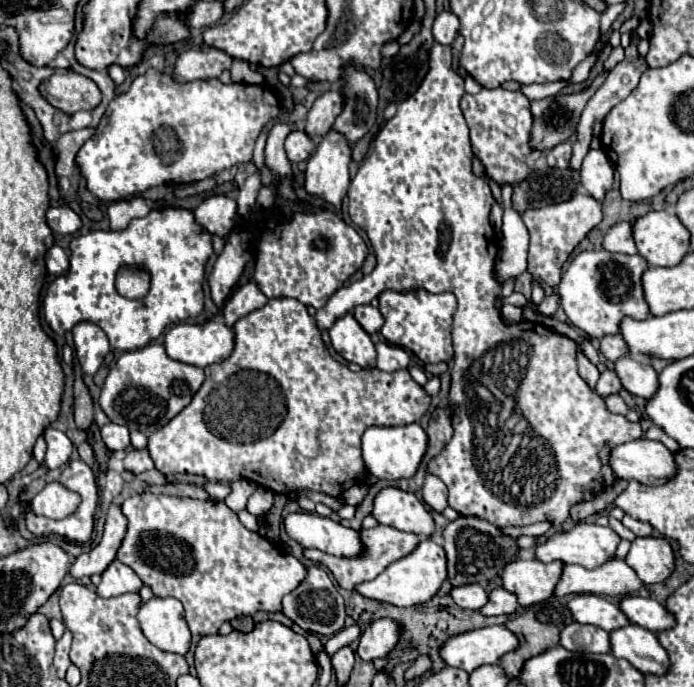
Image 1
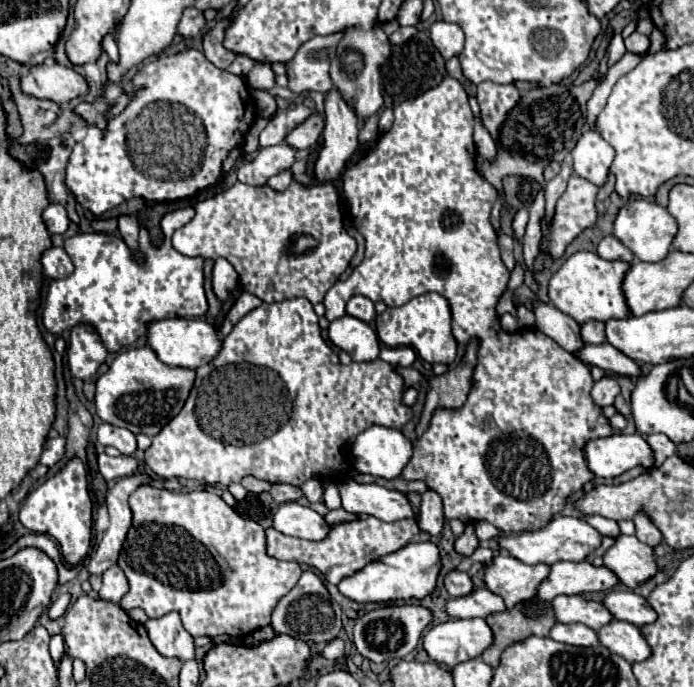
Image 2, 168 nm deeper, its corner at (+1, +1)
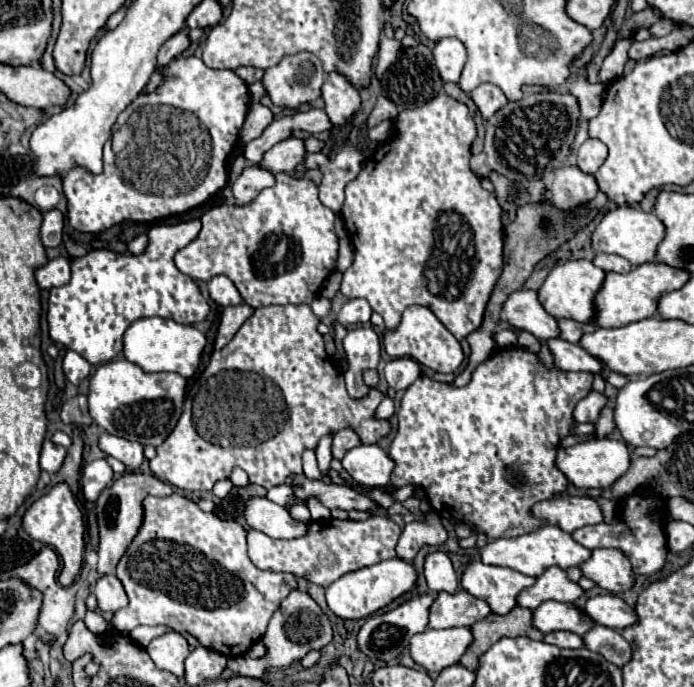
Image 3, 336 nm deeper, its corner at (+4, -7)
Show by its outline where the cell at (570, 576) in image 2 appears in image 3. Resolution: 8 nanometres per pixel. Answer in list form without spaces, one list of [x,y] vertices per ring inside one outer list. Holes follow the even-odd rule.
[[[552,566],[540,578],[536,578],[534,586],[530,586],[518,594],[518,604],[524,608],[530,608],[530,610],[536,610],[546,600],[572,604],[582,594],[584,594],[584,590],[580,588],[578,582],[572,582],[562,568]]]

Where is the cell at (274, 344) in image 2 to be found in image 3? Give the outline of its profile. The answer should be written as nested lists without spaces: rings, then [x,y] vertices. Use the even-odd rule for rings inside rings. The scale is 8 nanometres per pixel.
[[[304,304],[256,308],[232,342],[222,350],[214,350],[206,370],[190,388],[176,428],[156,448],[156,456],[150,460],[154,476],[184,490],[210,492],[216,482],[228,480],[238,466],[248,474],[252,484],[270,490],[280,484],[292,484],[292,478],[302,474],[304,450],[316,450],[320,438],[326,434],[350,428],[360,436],[362,444],[376,442],[374,434],[380,434],[380,438],[388,436],[392,430],[390,422],[376,418],[376,408],[384,400],[384,394],[370,388],[366,396],[350,398],[342,372],[334,370],[324,350],[322,334],[316,330],[318,322],[312,308]]]

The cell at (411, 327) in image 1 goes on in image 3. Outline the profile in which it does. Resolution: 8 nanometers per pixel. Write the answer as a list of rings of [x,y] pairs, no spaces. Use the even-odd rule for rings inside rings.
[[[408,306],[402,314],[400,324],[394,330],[382,332],[384,352],[390,358],[414,358],[416,362],[432,368],[434,372],[456,372],[464,360],[460,342],[446,330],[446,326],[436,318],[436,314],[426,306]]]

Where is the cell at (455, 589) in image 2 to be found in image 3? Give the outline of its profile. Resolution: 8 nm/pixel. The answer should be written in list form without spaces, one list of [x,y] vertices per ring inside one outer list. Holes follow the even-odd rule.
[[[434,552],[426,556],[424,564],[424,574],[428,580],[428,588],[432,592],[448,592],[456,594],[458,592],[458,576],[452,568],[450,558],[444,552]]]

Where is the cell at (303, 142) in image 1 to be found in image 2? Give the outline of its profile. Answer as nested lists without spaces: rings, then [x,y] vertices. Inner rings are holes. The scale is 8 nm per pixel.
[[[277,144],[269,148],[261,148],[255,158],[245,162],[237,174],[239,182],[261,186],[267,184],[267,180],[275,174],[281,174],[295,162],[295,150],[289,148],[287,144]]]

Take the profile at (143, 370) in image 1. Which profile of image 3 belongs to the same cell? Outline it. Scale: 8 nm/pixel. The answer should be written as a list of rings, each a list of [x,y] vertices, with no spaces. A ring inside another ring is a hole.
[[[112,360],[92,376],[88,390],[88,408],[92,420],[106,432],[134,440],[140,444],[160,446],[166,436],[174,430],[186,394],[186,378],[166,372],[144,372],[138,364],[128,360]]]

